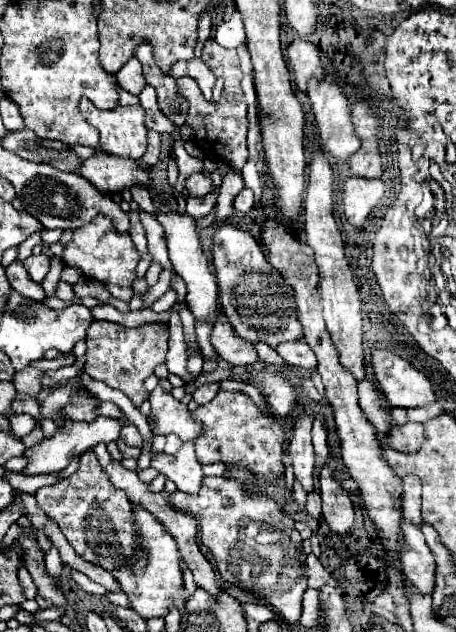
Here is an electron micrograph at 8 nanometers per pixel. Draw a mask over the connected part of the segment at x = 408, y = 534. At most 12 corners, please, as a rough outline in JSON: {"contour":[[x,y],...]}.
{"contour":[[406,518],[402,572],[422,594],[432,594],[436,564],[424,534]]}

